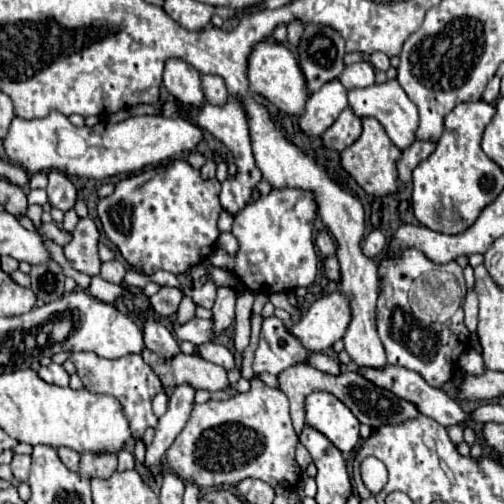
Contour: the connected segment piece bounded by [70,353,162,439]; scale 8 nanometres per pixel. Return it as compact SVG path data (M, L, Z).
M70 353L70 359L74 361L78 369L78 377L82 379L84 387L98 395L110 395L120 401L122 411L130 423L130 433L134 439L142 437L146 427L156 427L156 415L152 413L152 397L162 389L162 383L158 375L142 361L142 355L130 353L120 359L104 359L94 353Z

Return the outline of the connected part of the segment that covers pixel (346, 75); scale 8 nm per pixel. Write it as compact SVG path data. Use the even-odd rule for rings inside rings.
M360 61L360 63L346 65L344 71L342 71L342 75L340 75L340 83L346 89L374 85L374 67L368 61Z

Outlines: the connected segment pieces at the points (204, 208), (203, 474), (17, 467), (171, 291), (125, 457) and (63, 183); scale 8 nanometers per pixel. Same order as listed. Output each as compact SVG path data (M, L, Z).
M176 159L118 181L114 193L98 201L98 217L104 233L130 265L146 275L158 269L182 275L216 247L220 237L216 223L222 213L220 190L218 179L204 181L188 161Z
M258 377L250 379L250 391L226 401L194 405L190 419L166 451L170 467L186 481L202 487L236 485L240 479L260 479L274 489L286 483L296 489L302 469L296 463L298 435L288 413L288 397L278 387L266 387Z
M14 455L10 467L18 481L26 481L28 473L30 473L30 455Z
M162 287L156 295L150 297L150 305L156 313L160 313L164 317L172 317L178 311L182 297L184 295L178 287Z
M126 449L118 451L118 469L126 471L126 469L134 469L134 455Z
M50 171L48 173L48 201L52 207L68 211L76 203L76 187L74 183L62 173L62 171Z

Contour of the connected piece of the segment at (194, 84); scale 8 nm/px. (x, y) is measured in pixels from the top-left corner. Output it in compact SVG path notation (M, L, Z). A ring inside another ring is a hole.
M168 59L164 65L164 85L172 97L186 107L198 107L204 101L200 73L182 59Z

